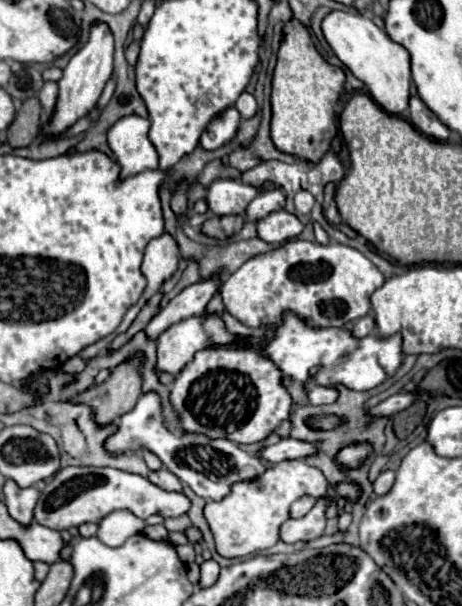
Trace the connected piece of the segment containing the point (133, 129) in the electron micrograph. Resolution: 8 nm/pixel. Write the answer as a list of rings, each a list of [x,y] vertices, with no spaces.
[[[129,115],[119,119],[107,133],[109,149],[121,167],[119,177],[131,177],[145,169],[159,167],[159,153],[149,141],[149,119]]]

